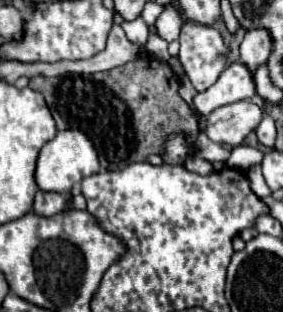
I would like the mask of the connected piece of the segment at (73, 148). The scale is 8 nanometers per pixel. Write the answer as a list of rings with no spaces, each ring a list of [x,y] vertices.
[[[62,130],[56,134],[54,140],[46,142],[40,150],[38,162],[36,162],[36,184],[40,190],[46,192],[58,192],[58,194],[68,194],[74,188],[78,188],[78,184],[86,178],[96,174],[100,168],[98,164],[98,154],[92,146],[92,142],[88,140],[88,136],[80,130]]]

